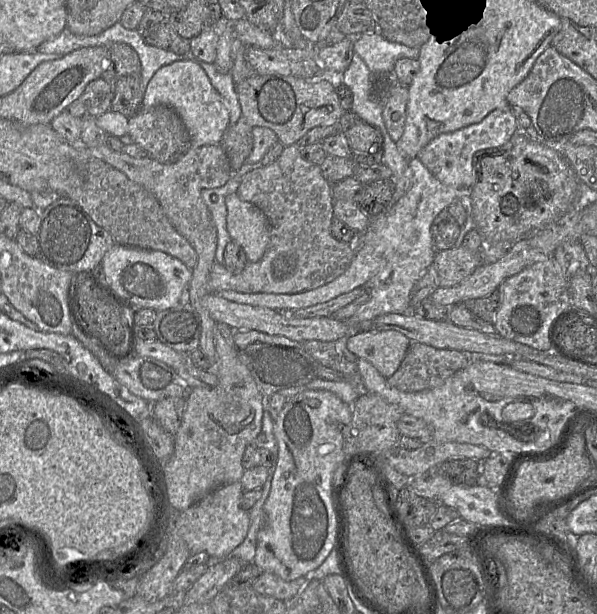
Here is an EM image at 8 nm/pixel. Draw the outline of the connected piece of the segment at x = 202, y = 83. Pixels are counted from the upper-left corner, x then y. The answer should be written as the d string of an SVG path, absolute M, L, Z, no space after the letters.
M180 60L161 67L151 78L141 105L147 110L159 105L174 109L187 128L193 147L220 144L229 127L229 111L203 68L195 61Z

